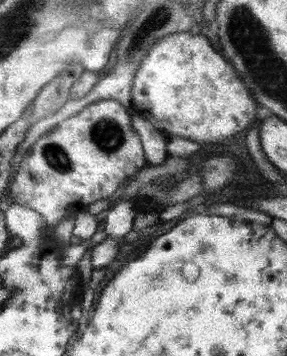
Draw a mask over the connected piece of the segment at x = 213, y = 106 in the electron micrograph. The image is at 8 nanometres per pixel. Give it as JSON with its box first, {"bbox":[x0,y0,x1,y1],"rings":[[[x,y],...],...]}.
{"bbox":[131,31,257,145],"rings":[[[187,31],[170,33],[152,44],[133,78],[131,97],[133,110],[148,119],[156,129],[165,135],[180,136],[199,145],[219,143],[227,137],[245,133],[257,117],[255,99],[243,85],[239,73],[211,47],[207,36]]]}

